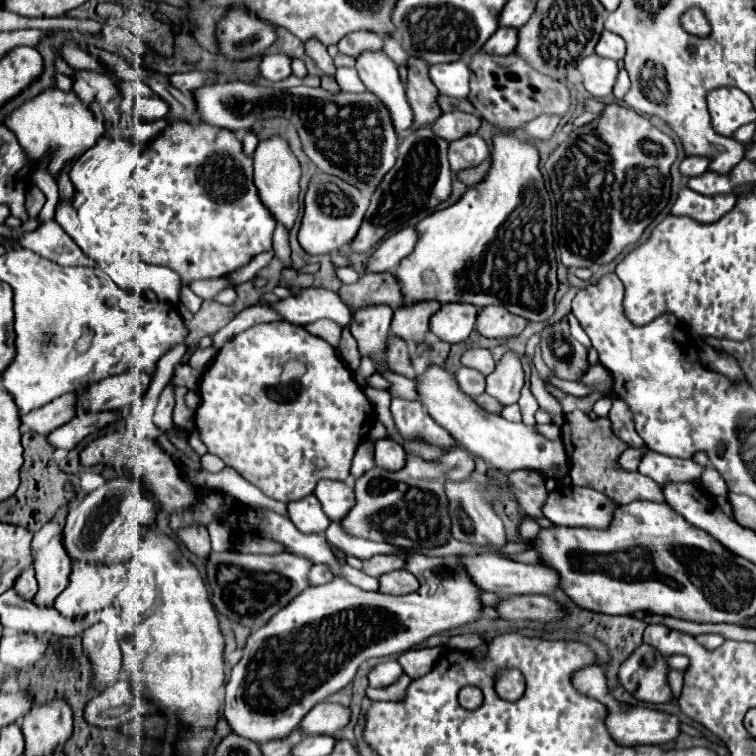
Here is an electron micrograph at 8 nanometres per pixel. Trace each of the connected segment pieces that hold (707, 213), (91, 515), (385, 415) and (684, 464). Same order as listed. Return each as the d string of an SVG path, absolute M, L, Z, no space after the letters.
M684 187L672 207L672 215L690 217L698 223L714 223L720 217L724 217L734 207L734 203L736 203L736 197L732 193L706 197Z
M122 475L88 493L88 497L68 513L64 525L64 545L74 561L126 561L128 551L122 547L122 543L134 541L140 527L152 527L154 523L156 501L152 501L152 497L148 497L144 489L140 489L140 481L136 481L136 477Z
M366 387L366 389L364 389L364 393L366 393L366 397L372 401L372 405L374 405L374 409L376 409L378 419L380 419L380 421L384 421L384 425L386 425L386 429L390 431L392 439L400 443L400 433L396 431L394 421L392 421L392 415L390 415L390 409L388 409L388 407L390 407L390 393L388 393L388 391L374 389L374 387Z
M646 449L646 451L648 453L644 455L638 471L642 475L652 477L662 487L668 483L696 481L704 471L704 467L696 465L692 459L676 459L676 457L654 453L650 449Z

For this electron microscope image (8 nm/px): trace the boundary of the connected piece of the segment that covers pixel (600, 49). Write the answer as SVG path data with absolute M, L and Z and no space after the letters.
M604 31L598 45L596 45L596 53L600 57L608 57L608 59L614 59L614 61L620 61L624 57L624 51L626 51L624 39L620 39L618 35L614 35L610 31Z

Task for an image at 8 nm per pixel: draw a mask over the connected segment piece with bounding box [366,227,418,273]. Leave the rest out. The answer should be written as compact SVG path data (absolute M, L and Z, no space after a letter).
M404 227L402 231L390 235L384 239L378 249L370 255L366 263L366 273L384 273L392 271L406 255L412 253L416 245L416 229L414 227Z

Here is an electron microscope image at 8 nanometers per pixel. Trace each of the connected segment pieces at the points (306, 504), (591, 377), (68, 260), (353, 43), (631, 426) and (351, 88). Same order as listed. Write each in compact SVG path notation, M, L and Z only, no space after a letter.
M316 495L288 503L288 517L302 533L324 533L324 529L330 525L330 519L322 511Z
M596 363L596 365L590 365L590 367L588 367L586 375L582 377L582 383L594 385L598 391L608 393L608 389L612 387L612 375L608 373L608 369L606 369L604 365Z
M50 221L48 225L42 225L36 231L28 231L16 237L18 245L24 249L32 249L36 255L56 261L58 265L80 265L80 267L98 267L94 261L90 261L80 247L64 233L64 229Z
M368 31L350 33L338 43L338 51L354 59L366 51L382 51L382 47L384 47L384 41L376 33L368 33Z
M607 395L608 398L612 399L612 409L610 409L610 421L612 421L612 429L614 433L626 441L628 445L642 445L642 439L635 430L635 424L633 421L633 414L630 411L626 401L616 397L616 395Z
M338 68L336 71L335 80L339 87L344 91L355 93L366 91L366 87L360 80L357 71L353 68Z

